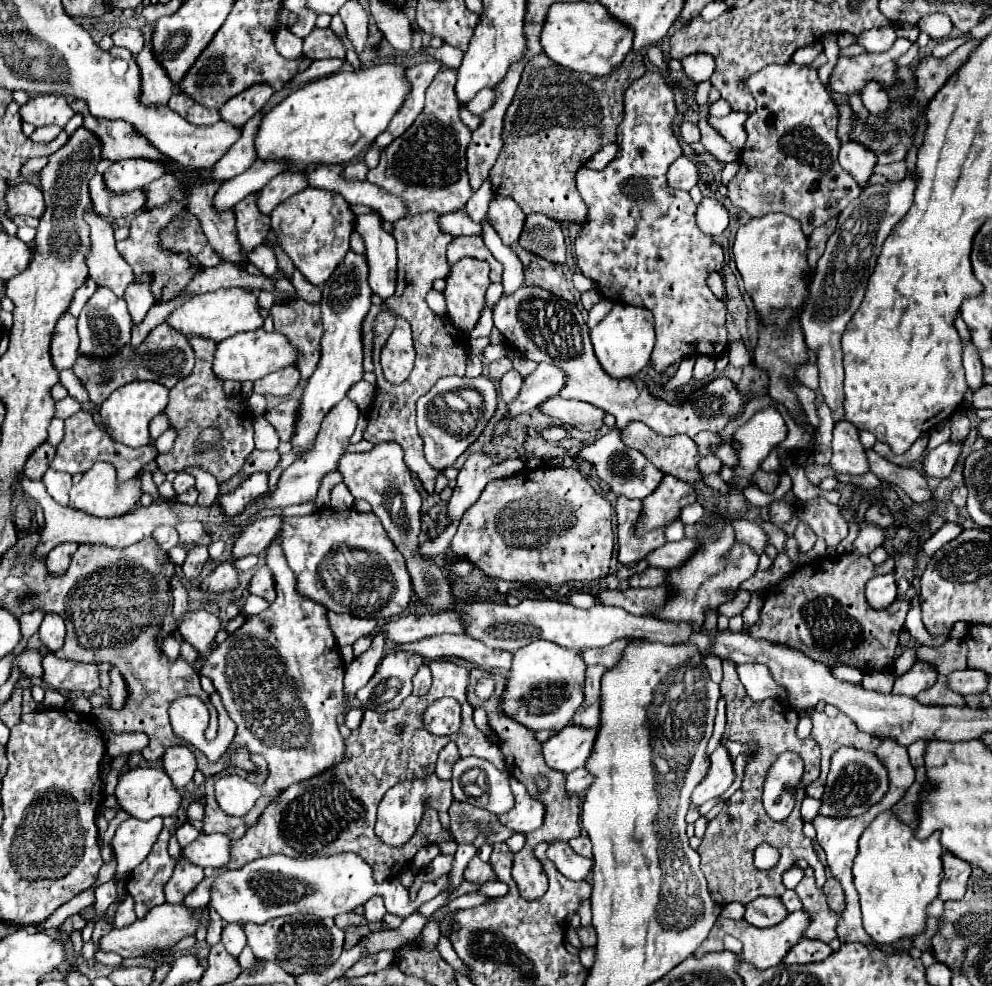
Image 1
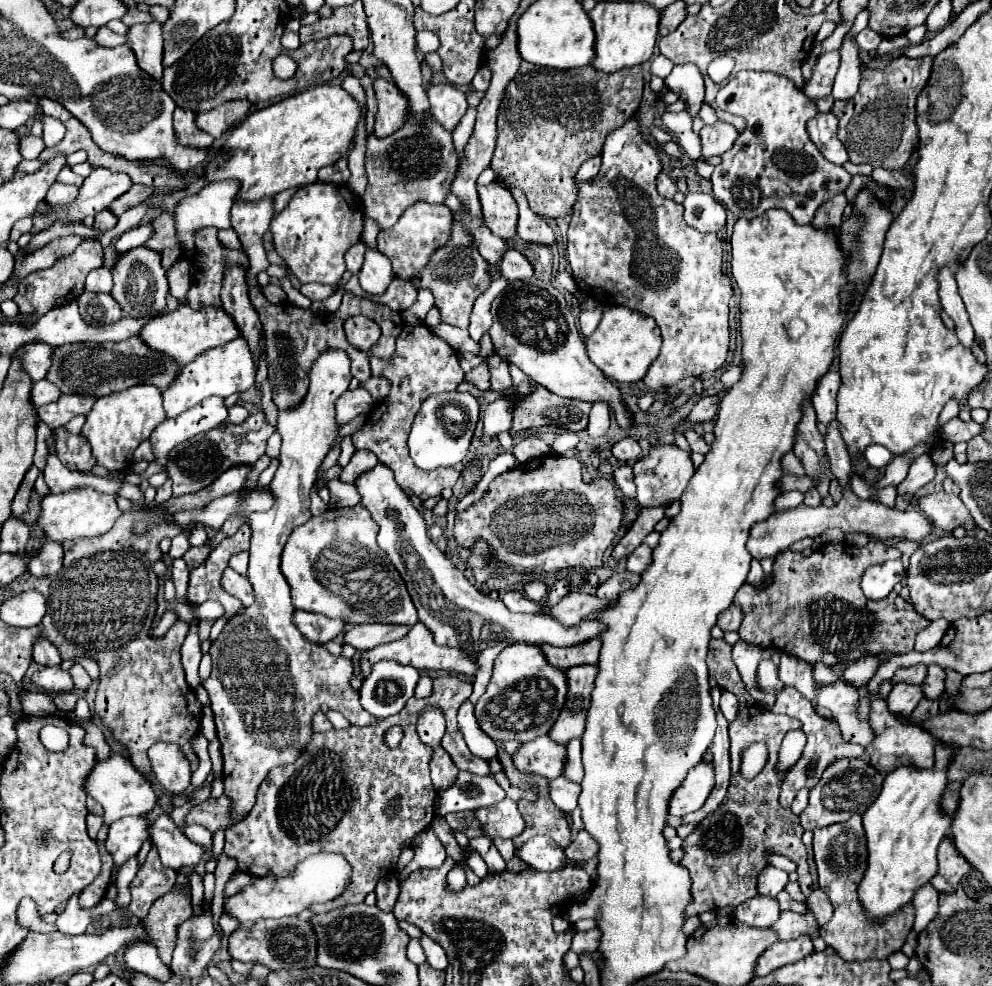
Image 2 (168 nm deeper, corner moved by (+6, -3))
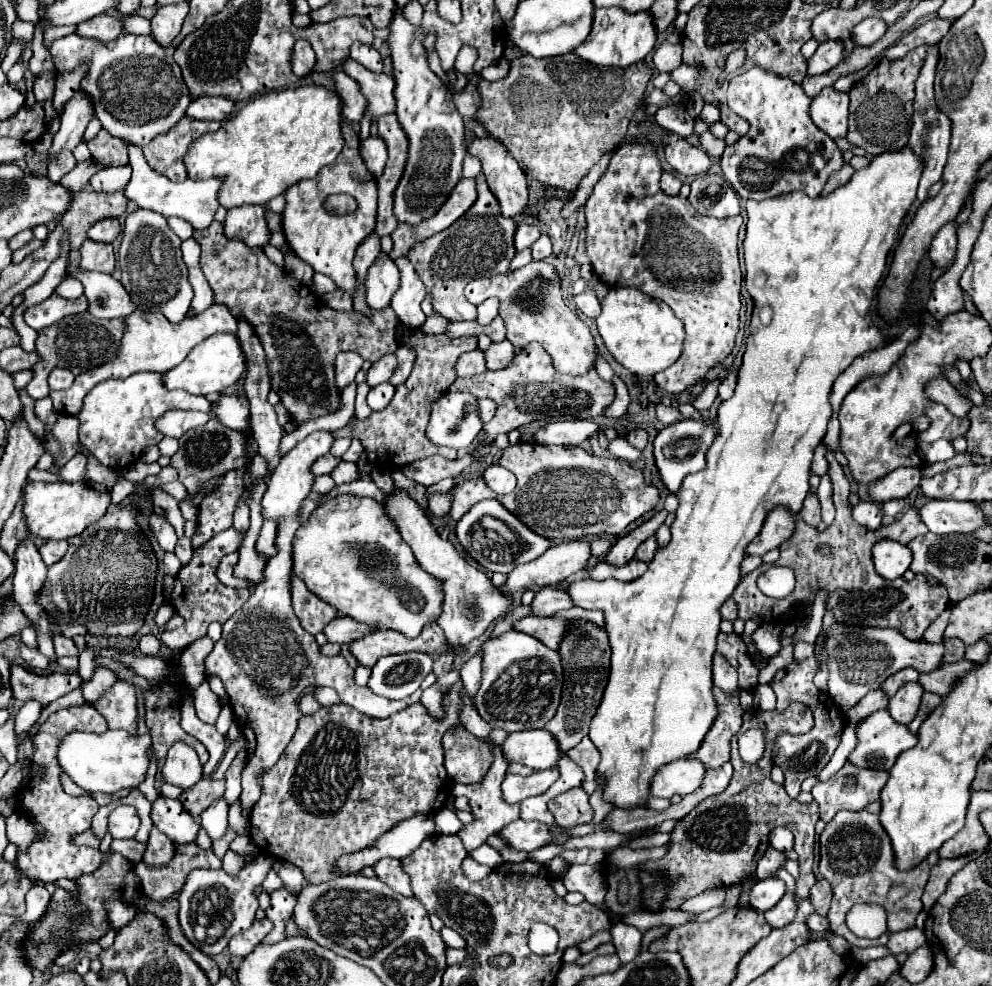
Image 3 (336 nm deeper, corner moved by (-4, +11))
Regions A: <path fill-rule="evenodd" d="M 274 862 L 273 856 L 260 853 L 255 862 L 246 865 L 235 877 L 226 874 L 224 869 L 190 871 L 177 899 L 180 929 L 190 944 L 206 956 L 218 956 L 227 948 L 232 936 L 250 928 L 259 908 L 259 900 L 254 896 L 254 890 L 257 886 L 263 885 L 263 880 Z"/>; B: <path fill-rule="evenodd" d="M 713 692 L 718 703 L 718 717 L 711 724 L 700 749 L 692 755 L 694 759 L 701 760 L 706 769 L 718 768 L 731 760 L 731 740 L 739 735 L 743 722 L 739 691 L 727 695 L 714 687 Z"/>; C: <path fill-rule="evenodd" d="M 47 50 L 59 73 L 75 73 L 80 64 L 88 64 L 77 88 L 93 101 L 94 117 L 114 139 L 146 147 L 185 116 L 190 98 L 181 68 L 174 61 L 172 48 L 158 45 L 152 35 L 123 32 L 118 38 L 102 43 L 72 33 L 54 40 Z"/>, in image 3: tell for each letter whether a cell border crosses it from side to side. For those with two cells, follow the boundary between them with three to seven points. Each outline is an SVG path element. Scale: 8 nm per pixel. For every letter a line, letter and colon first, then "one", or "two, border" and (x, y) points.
A: one
B: one
C: one

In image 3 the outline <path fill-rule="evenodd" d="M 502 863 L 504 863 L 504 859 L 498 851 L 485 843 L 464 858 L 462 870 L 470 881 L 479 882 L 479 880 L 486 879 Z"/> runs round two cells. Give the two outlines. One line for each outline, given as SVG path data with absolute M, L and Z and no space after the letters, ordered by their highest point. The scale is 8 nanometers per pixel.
M488 843L482 844L482 846L476 848L476 850L469 853L476 862L490 866L490 868L497 869L504 863L504 859L498 853L498 851Z
M468 855L462 862L462 870L470 881L479 882L479 880L486 879L494 869L488 865L476 862L473 857Z

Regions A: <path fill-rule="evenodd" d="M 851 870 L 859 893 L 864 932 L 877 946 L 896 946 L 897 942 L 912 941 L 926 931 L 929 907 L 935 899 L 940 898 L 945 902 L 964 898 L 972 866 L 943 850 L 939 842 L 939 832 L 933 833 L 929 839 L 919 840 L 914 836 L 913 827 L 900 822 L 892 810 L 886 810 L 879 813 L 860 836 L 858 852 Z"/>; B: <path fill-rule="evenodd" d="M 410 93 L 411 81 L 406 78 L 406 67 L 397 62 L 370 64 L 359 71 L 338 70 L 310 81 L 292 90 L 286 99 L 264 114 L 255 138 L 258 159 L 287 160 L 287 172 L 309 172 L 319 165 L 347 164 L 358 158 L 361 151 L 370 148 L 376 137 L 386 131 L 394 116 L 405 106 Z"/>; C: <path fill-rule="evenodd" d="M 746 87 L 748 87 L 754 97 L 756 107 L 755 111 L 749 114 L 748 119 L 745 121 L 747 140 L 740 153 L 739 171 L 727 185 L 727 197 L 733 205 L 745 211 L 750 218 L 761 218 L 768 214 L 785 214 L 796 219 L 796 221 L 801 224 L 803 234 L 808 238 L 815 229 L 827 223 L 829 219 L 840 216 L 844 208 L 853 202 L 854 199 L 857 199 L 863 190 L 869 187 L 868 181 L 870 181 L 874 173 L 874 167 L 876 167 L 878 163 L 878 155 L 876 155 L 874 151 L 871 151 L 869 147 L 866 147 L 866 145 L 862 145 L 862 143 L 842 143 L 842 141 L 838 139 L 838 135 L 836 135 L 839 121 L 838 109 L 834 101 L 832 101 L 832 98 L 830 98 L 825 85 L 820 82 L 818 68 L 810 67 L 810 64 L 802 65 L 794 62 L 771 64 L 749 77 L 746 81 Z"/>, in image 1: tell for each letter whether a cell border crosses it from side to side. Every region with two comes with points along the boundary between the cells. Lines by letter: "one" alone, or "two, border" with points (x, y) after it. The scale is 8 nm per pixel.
A: two, border (943, 850), (940, 854), (943, 875), (938, 884), (938, 897)
B: one
C: two, border (842, 143), (837, 159), (862, 190)

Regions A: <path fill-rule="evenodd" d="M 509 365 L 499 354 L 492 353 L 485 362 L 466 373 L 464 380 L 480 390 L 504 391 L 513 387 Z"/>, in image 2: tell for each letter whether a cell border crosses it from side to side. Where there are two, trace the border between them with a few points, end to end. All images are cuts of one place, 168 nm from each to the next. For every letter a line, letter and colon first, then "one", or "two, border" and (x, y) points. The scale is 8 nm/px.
A: two, border (485, 362), (488, 368), (488, 381), (491, 388)

